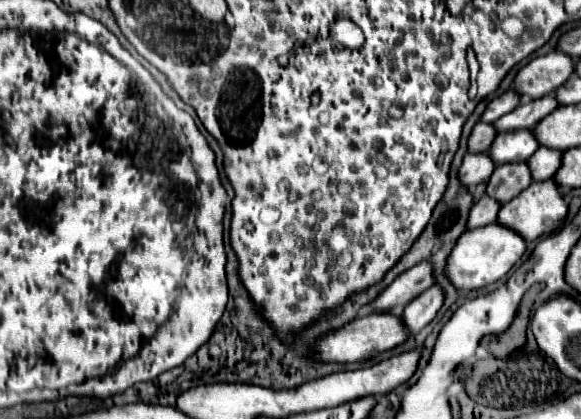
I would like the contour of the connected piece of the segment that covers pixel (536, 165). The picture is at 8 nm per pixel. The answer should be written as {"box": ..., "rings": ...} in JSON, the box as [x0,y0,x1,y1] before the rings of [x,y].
{"box":[527,147,563,181],"rings":[[[539,147],[537,153],[533,155],[533,159],[527,161],[529,169],[533,171],[533,181],[553,179],[561,167],[561,159],[563,159],[561,151],[553,151],[549,147]]]}

